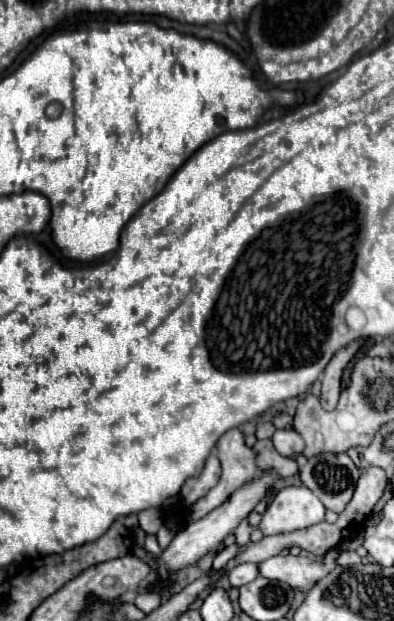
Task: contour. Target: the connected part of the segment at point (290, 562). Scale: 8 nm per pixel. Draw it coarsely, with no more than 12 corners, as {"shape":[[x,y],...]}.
{"shape":[[340,547],[322,559],[276,555],[260,575],[306,593],[336,567]]}

